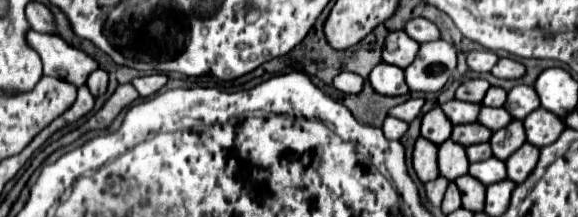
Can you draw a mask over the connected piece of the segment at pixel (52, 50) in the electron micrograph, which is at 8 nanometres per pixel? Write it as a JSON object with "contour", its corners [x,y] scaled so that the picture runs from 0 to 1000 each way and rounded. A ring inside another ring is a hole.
{"contour":[[[50,138],[47,203],[71,258],[74,341],[116,369],[130,396],[144,396],[151,341],[168,313],[168,286],[157,258],[151,258],[144,230],[119,212],[95,157]]]}

